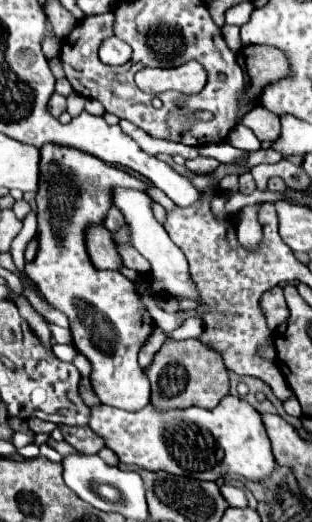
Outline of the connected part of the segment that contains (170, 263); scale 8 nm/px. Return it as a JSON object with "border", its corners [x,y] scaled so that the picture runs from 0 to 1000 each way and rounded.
{"border":[[[362,360],[362,395],[381,398],[381,406],[401,418],[401,433],[413,441],[420,467],[433,479],[478,498],[484,517],[490,517],[490,548],[522,552],[529,559],[548,559],[554,567],[580,571],[625,571],[625,544],[612,540],[606,529],[606,510],[593,487],[574,479],[574,471],[542,456],[529,437],[497,421],[484,406],[484,379],[452,368],[452,364],[420,364],[420,360]]]}

